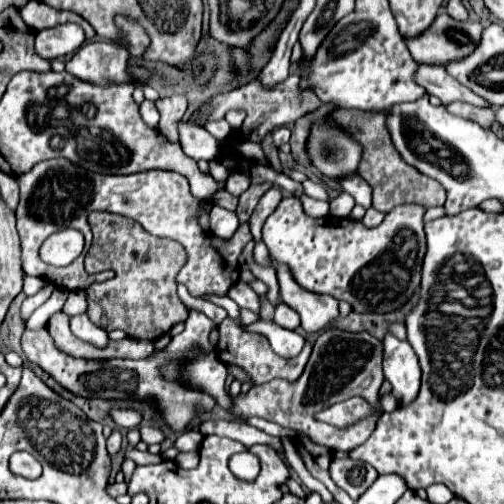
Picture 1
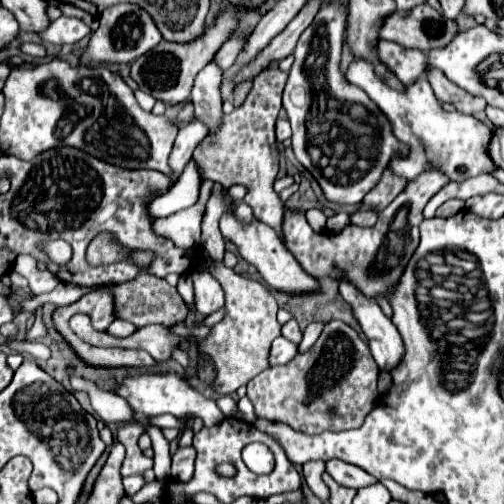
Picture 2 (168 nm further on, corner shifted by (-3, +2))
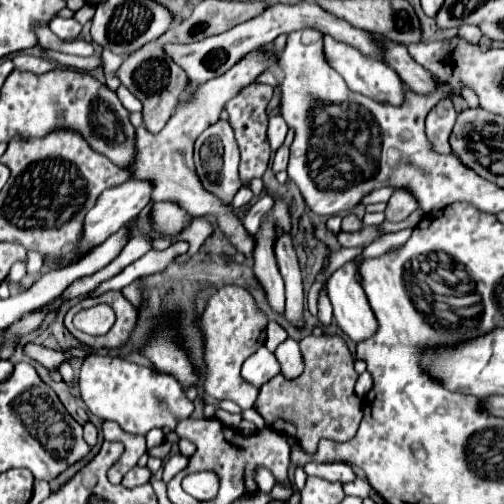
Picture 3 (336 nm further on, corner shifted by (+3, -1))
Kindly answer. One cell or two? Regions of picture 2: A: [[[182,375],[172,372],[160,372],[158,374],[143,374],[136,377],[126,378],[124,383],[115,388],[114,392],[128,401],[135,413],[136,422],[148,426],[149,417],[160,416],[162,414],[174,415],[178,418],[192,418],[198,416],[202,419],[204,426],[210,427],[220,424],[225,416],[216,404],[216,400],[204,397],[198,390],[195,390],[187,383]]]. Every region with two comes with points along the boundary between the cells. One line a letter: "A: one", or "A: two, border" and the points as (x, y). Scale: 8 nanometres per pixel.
A: one

